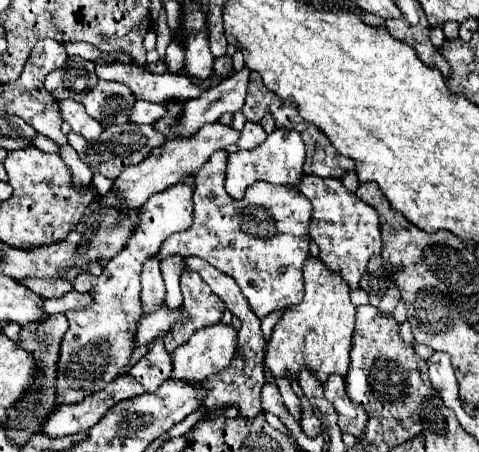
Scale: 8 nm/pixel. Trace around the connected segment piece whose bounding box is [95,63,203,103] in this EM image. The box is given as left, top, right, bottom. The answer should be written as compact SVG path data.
M95 65L95 75L103 81L117 81L131 89L135 99L151 101L151 103L167 103L167 101L187 101L203 91L183 73L151 73L141 65Z

